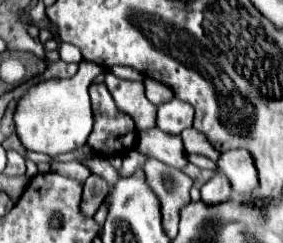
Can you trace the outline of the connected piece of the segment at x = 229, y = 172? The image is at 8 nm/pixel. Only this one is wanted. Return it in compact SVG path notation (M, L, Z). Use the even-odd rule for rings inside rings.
M244 148L222 152L216 164L220 172L224 172L226 178L230 180L234 198L244 198L254 188L258 188L258 172L256 172L254 160L250 152L246 152Z

